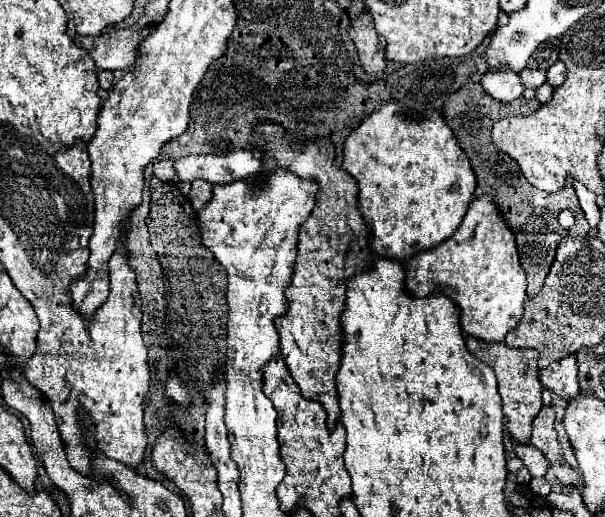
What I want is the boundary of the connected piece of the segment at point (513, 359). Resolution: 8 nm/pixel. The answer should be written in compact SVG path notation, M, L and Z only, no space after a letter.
M467 337L467 351L489 365L497 375L499 395L503 399L503 415L505 415L505 429L509 431L511 439L519 445L527 445L531 439L531 423L537 417L537 413L543 407L541 401L541 383L537 381L537 359L539 353L533 349L509 349L505 343L501 345L481 345L481 341L473 341L473 337Z

